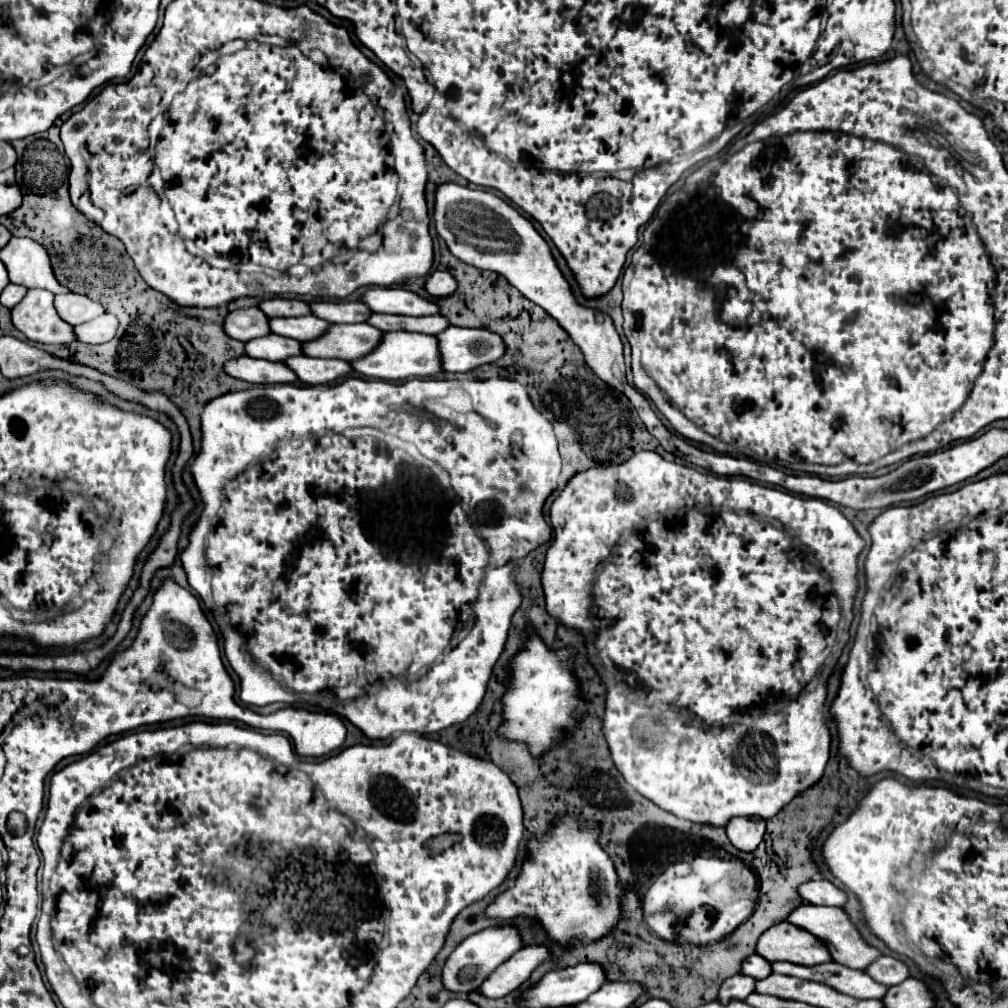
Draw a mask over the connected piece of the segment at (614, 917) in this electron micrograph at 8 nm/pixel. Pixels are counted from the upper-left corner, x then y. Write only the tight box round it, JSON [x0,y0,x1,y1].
[487,816,623,944]

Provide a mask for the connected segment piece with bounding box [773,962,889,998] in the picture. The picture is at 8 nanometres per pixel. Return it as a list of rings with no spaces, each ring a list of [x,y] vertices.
[[[773,962],[773,972],[797,976],[803,980],[815,980],[853,998],[883,998],[885,990],[889,990],[889,986],[881,986],[881,982],[873,982],[873,978],[865,974],[865,970],[853,970],[837,962],[827,962],[817,966]]]

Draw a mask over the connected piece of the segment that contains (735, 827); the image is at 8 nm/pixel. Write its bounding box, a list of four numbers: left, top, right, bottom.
[727,818,765,852]

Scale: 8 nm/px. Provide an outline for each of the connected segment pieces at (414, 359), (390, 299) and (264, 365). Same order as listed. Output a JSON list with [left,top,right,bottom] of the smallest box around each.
[[351,332,441,380],[361,288,441,316],[225,356,297,384]]

